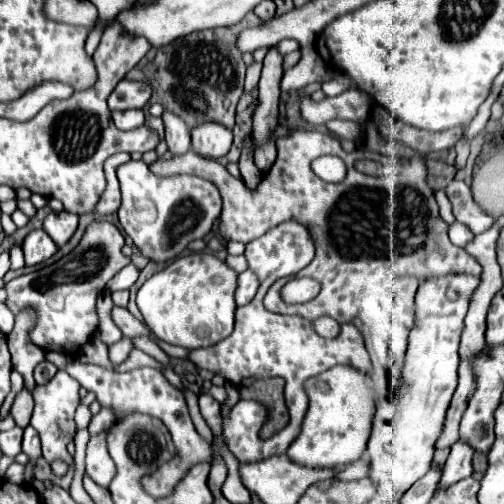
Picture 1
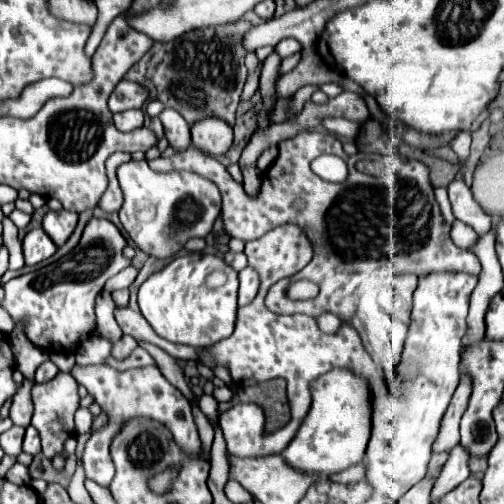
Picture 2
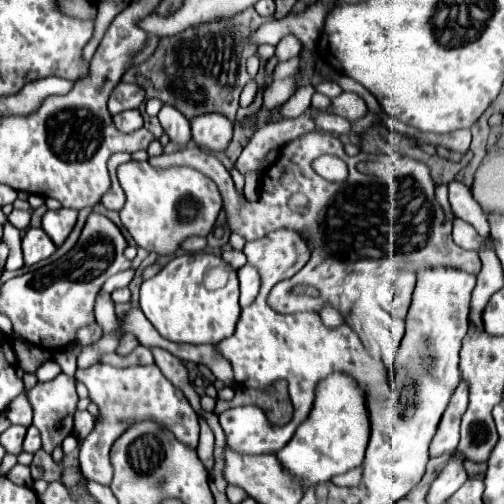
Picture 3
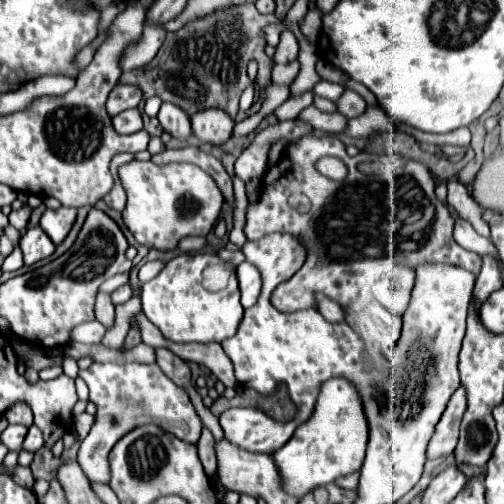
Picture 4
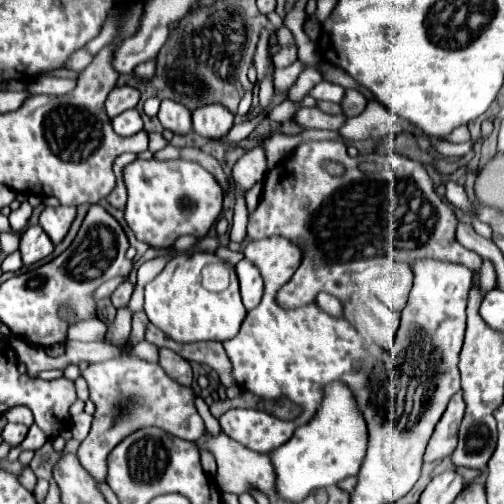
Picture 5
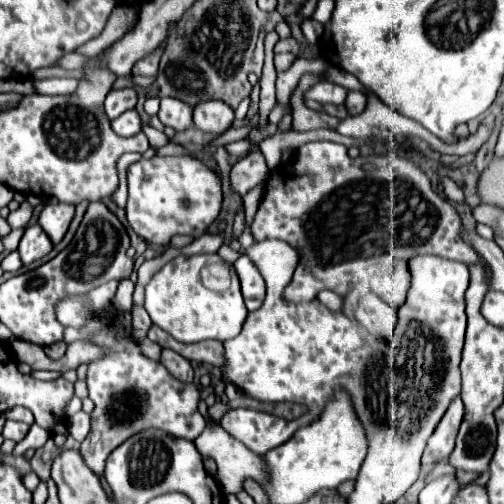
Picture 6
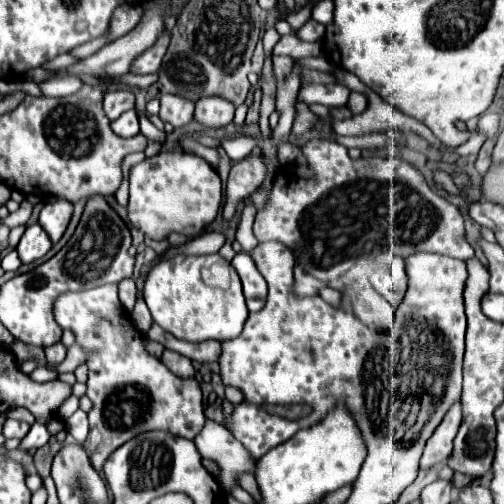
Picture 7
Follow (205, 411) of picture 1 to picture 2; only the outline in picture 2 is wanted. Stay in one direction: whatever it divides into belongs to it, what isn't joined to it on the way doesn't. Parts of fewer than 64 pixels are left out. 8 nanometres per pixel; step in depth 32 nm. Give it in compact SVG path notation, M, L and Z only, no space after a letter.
M202 396L202 398L198 400L198 404L200 404L200 410L202 410L210 420L218 420L218 412L216 412L218 402L216 402L212 396Z

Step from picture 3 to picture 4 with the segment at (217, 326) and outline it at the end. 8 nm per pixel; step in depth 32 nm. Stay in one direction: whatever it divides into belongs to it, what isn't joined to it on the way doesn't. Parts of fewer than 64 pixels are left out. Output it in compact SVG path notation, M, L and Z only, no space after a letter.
M210 252L174 256L152 282L142 286L142 312L172 342L222 342L236 334L244 316L236 272L230 273L230 266Z

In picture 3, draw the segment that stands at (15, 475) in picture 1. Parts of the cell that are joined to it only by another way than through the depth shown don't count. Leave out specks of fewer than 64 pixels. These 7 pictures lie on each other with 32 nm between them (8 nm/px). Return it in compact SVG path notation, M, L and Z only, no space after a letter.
M16 464L16 466L8 472L8 478L10 478L14 484L20 484L20 486L28 486L28 488L32 488L32 476L30 476L30 468L28 468L28 466Z

